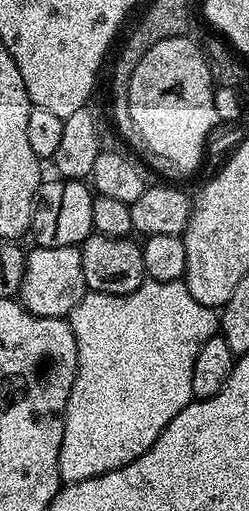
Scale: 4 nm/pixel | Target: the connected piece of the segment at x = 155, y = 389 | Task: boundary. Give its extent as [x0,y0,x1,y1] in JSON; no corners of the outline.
[58,279,218,484]

